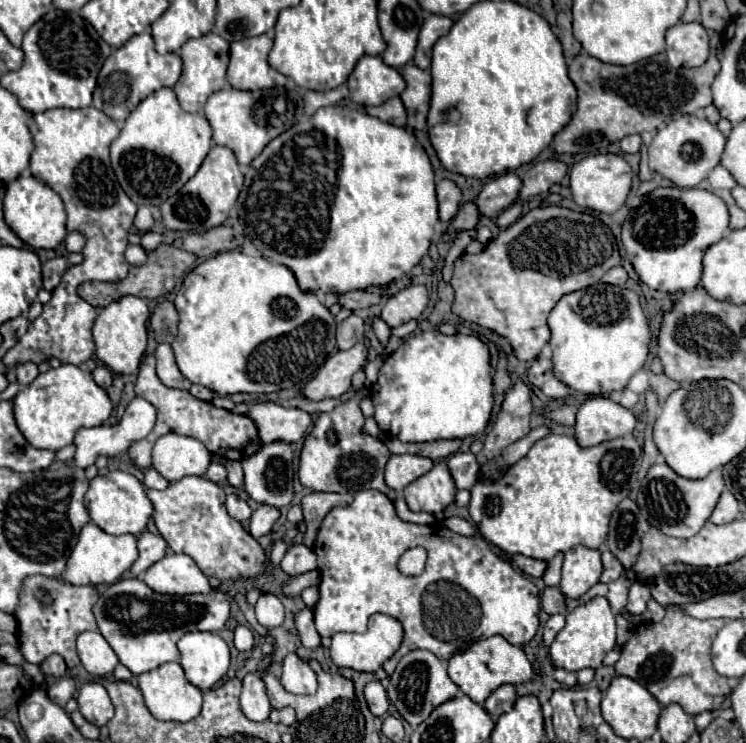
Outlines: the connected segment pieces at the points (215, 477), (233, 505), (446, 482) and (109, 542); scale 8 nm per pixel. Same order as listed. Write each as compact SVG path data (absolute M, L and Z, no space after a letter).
M211 463L207 473L205 473L205 477L209 481L213 481L213 483L221 483L221 481L227 479L227 471L225 471L225 467L221 463Z
M227 495L227 503L225 505L227 505L229 515L233 519L237 519L239 523L247 523L247 519L251 517L251 507L243 499L239 499L237 495Z
M437 461L431 471L423 477L417 477L407 489L403 489L403 497L411 511L427 511L441 513L455 499L455 483L447 469L445 461Z
M87 523L77 539L77 545L67 559L63 579L71 585L111 585L135 563L137 559L137 537L135 535L109 535L95 523Z

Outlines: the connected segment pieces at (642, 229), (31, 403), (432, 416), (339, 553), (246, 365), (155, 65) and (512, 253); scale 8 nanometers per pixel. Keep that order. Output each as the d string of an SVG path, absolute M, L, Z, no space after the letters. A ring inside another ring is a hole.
M655 189L643 197L637 209L631 209L621 229L621 241L627 259L633 263L639 279L663 293L695 289L701 281L701 257L705 249L723 237L729 225L729 213L723 199L705 189Z
M61 365L39 373L33 383L23 387L13 399L13 411L19 431L37 449L57 451L71 445L81 427L103 425L113 411L107 393L93 381L91 373L81 371L77 365Z
M437 329L433 331L421 331L417 335L411 335L395 353L391 353L381 371L379 371L379 379L377 379L377 385L375 385L375 391L371 391L371 399L373 399L373 405L375 405L375 421L379 425L379 429L383 433L389 433L393 437L397 437L399 441L403 443L425 443L425 441L437 441L437 439L463 439L463 437L469 437L469 435L477 435L481 433L487 423L489 423L489 417L491 417L491 409L493 409L493 381L491 381L491 375L489 375L489 349L483 341L479 341L477 337L473 335L443 335L439 333Z
M379 491L357 493L353 503L345 507L335 507L323 519L317 541L315 555L319 565L319 601L315 605L315 627L321 637L333 637L339 631L363 633L367 619L373 613L385 613L395 617L403 629L405 637L399 651L383 663L387 675L393 673L395 665L403 655L415 649L427 649L435 653L441 661L447 661L453 653L469 649L475 641L491 635L505 637L511 645L523 645L531 641L539 629L539 591L523 573L511 567L497 551L481 537L463 537L449 531L443 525L415 525L405 523L397 517L391 499ZM411 547L423 547L427 551L427 565L421 575L407 577L399 571L399 557Z
M247 239L241 247L199 263L175 295L179 311L179 333L173 341L177 367L197 385L219 395L233 393L273 393L303 383L315 375L335 349L335 317L313 293L303 293L291 269L271 263Z
M149 33L133 35L125 45L115 49L111 57L103 63L97 87L93 93L93 105L109 115L113 121L123 123L127 115L137 107L141 99L151 95L161 87L173 87L181 75L181 57L177 53L159 55L153 47L153 37Z
M557 205L537 207L503 229L493 241L489 241L483 253L463 253L453 263L453 313L465 321L477 323L505 337L519 361L535 361L543 345L549 341L547 315L557 305L557 301L567 293L597 283L603 273L607 273L615 265L619 265L619 249L611 229L601 219L593 217L591 213L579 213Z

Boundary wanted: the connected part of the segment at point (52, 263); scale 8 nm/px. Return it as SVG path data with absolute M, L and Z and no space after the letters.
M55 257L42 264L43 288L53 291L61 282L61 277L67 269L67 259L65 257Z

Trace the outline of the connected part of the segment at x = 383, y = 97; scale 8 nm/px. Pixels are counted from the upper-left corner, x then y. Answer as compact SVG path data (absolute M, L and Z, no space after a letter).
M365 55L357 61L347 81L349 99L355 105L381 105L391 97L401 95L405 81L397 69L383 63L381 57Z

